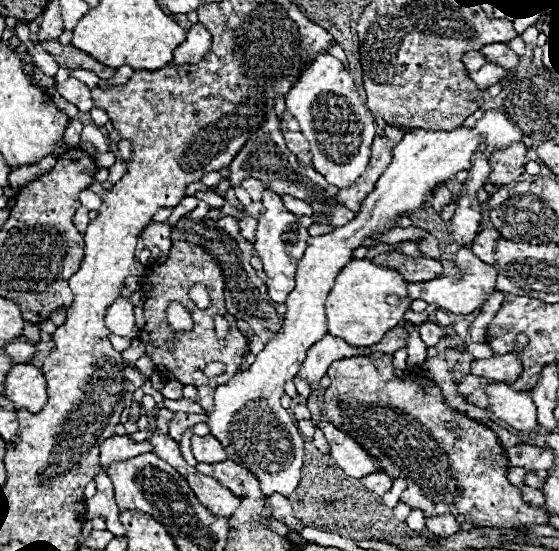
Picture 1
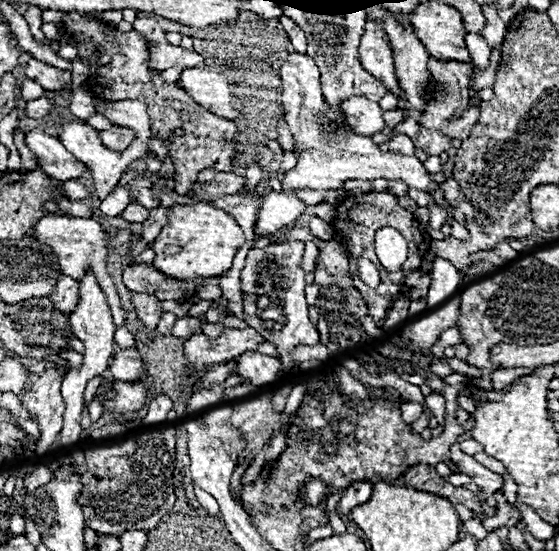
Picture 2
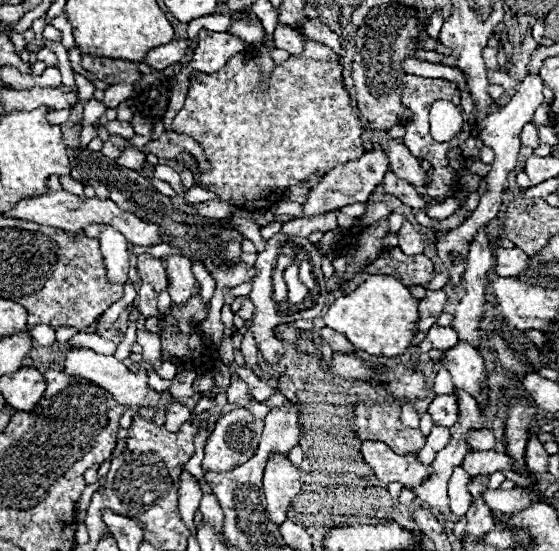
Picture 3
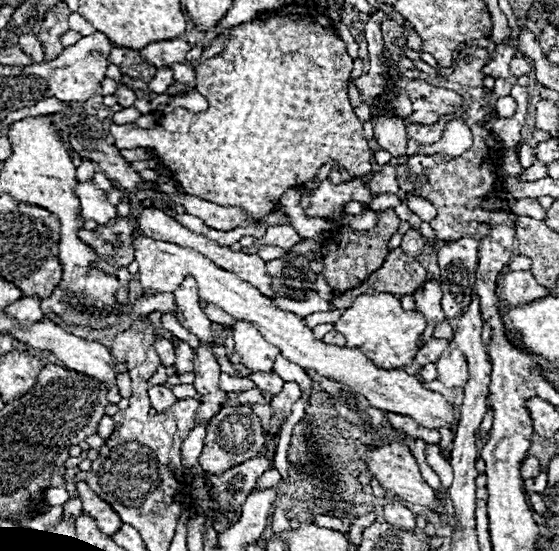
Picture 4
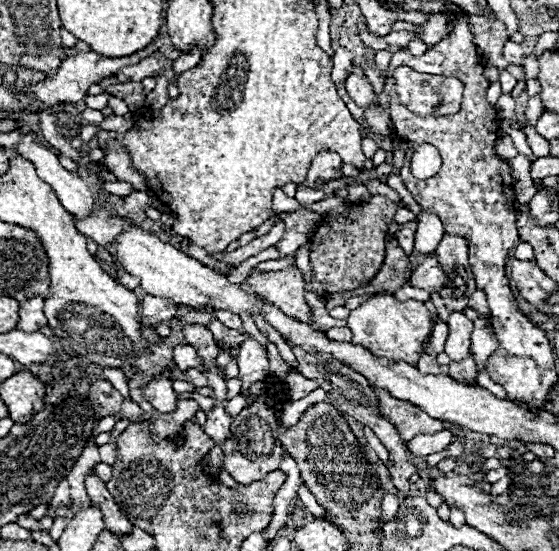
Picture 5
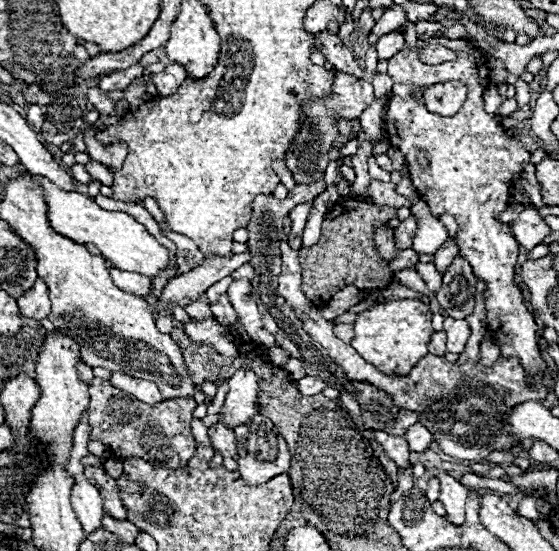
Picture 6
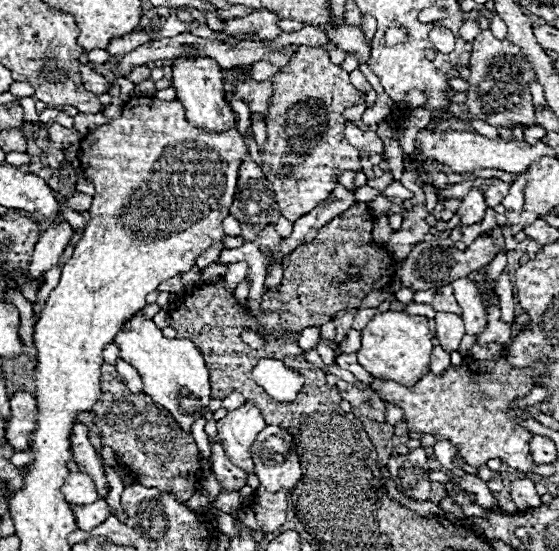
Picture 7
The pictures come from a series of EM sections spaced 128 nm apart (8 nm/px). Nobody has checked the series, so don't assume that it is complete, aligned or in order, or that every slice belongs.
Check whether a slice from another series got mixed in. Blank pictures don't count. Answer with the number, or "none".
none

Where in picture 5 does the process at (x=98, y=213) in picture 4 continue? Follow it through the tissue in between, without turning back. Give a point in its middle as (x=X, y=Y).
(x=75, y=195)

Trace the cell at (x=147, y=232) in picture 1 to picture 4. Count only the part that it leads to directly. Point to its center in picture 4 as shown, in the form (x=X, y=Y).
(x=189, y=314)

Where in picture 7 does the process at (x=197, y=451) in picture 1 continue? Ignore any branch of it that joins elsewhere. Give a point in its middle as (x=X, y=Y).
(x=276, y=464)

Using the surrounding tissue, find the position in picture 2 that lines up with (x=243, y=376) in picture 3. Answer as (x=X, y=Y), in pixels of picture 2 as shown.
(x=328, y=186)

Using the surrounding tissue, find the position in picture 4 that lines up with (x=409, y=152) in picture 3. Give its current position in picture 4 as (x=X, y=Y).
(x=417, y=162)

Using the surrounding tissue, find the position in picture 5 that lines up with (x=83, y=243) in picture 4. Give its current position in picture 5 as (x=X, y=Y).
(x=81, y=257)

